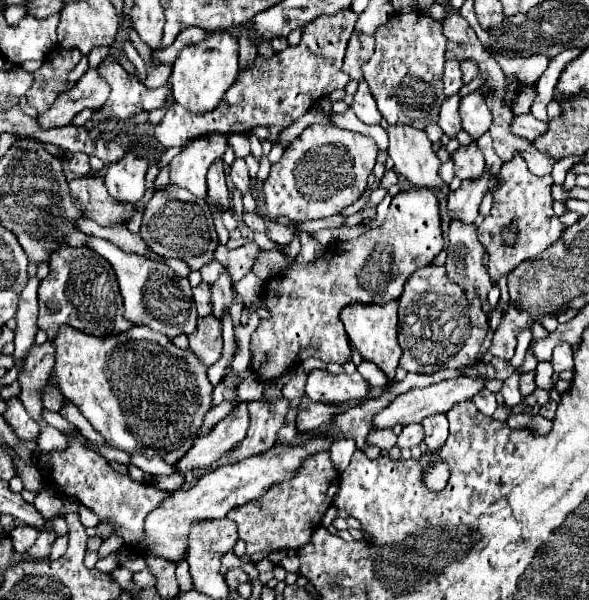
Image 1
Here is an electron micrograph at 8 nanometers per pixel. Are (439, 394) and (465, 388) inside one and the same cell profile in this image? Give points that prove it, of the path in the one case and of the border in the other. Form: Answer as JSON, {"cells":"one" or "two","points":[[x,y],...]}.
{"cells":"one","points":[[455,394]]}

